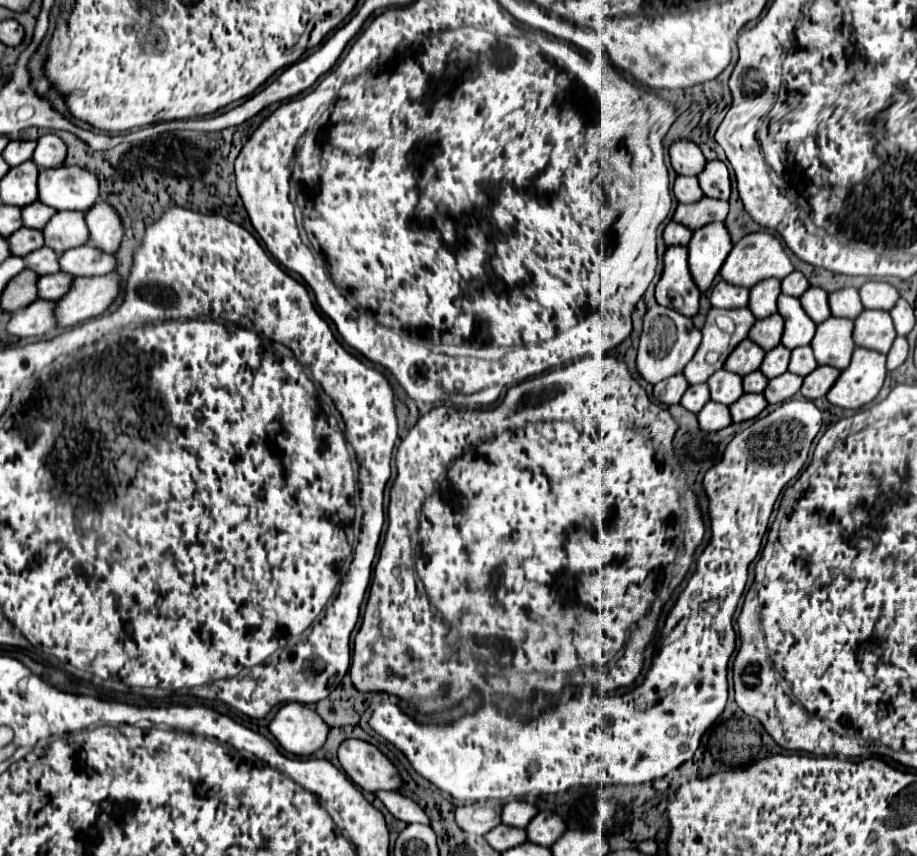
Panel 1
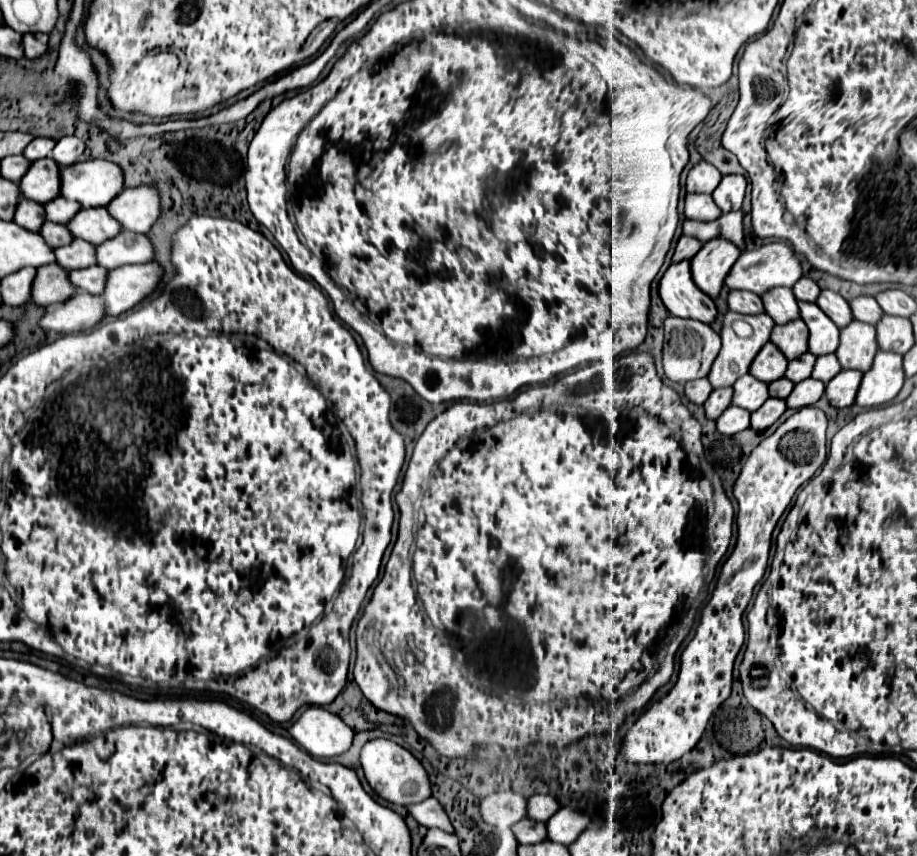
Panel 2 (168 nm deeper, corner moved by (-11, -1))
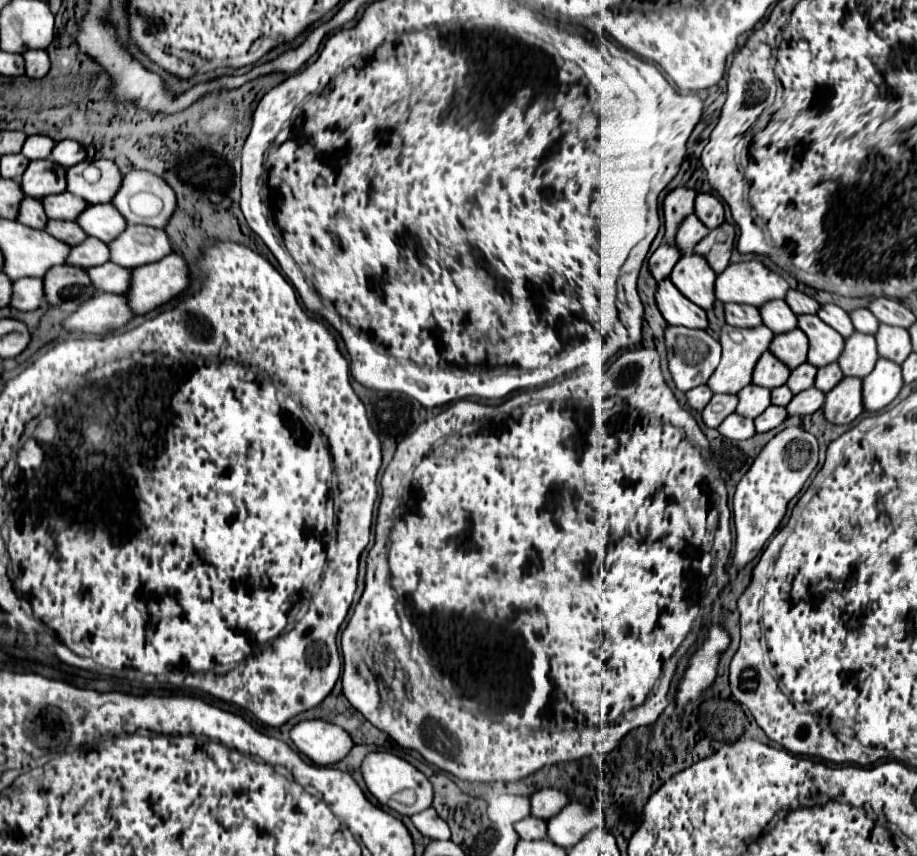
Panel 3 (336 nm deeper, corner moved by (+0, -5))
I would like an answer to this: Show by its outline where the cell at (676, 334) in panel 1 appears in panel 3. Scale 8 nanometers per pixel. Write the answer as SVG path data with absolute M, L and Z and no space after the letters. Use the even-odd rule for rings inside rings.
M667 327L665 345L667 345L667 361L669 361L671 377L677 385L677 389L681 389L681 391L689 391L693 387L705 385L721 359L719 341L713 339L707 331L687 329L687 327Z

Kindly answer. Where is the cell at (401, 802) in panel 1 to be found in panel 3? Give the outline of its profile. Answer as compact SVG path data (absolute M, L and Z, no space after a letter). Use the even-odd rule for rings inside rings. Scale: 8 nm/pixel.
M433 807L413 815L411 821L429 839L449 839L451 837L451 831L449 831L447 823L437 815L437 811Z

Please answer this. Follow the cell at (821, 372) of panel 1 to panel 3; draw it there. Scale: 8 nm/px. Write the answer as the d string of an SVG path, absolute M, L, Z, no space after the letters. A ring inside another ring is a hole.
M845 377L835 389L825 395L823 413L827 421L835 425L849 425L861 413L865 413L861 383L863 381L857 377Z

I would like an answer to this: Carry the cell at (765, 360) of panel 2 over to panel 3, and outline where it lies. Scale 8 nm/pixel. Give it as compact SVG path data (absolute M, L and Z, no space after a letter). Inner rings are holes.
M763 353L763 357L759 359L755 373L753 373L753 383L759 387L767 387L767 389L775 389L787 383L791 375L791 369L781 363L773 353Z

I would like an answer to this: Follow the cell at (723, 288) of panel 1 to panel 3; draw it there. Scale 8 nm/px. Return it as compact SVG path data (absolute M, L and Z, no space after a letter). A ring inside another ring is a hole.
M727 303L725 319L729 325L739 327L739 329L751 329L751 327L763 325L759 309L751 307L751 305L741 305L741 303Z

